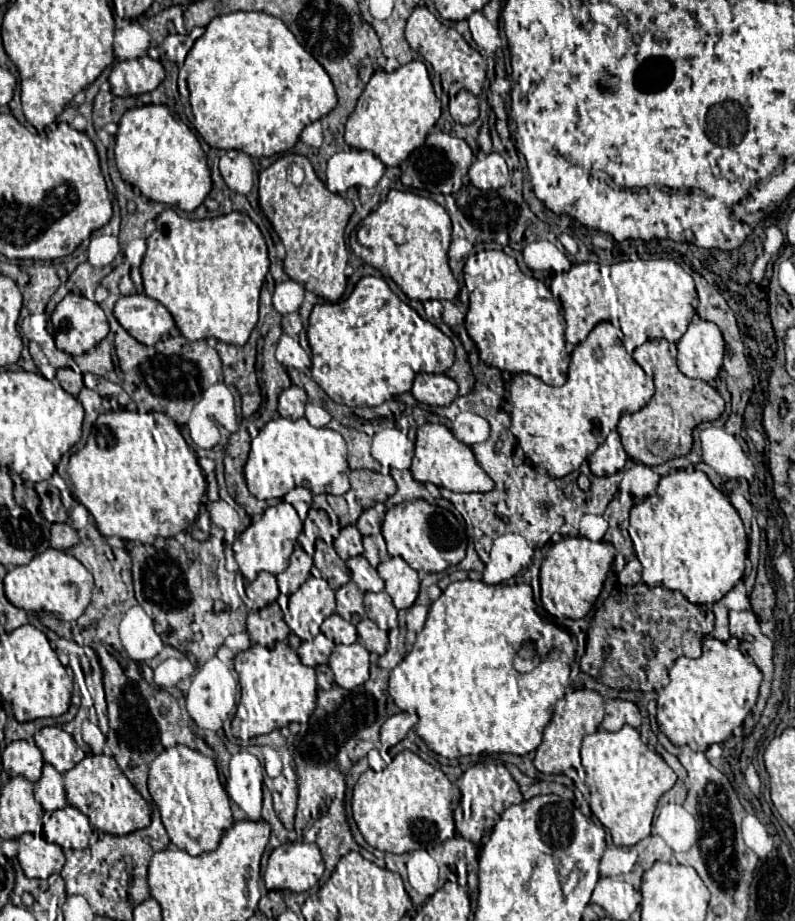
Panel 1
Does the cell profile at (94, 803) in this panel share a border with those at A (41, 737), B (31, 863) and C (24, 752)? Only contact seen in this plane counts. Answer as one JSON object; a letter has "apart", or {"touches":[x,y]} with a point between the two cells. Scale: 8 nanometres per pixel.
{"A":{"touches":[70,768]},"B":"apart","C":"apart"}

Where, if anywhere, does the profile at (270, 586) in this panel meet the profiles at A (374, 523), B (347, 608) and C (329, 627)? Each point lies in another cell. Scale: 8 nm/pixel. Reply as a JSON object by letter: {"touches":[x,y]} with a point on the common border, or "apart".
{"A":"apart","B":"apart","C":"apart"}

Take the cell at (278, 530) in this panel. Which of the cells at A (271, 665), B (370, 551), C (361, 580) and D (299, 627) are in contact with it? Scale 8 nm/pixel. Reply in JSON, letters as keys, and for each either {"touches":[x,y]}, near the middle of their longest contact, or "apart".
{"A":"apart","B":"apart","C":"apart","D":"apart"}

